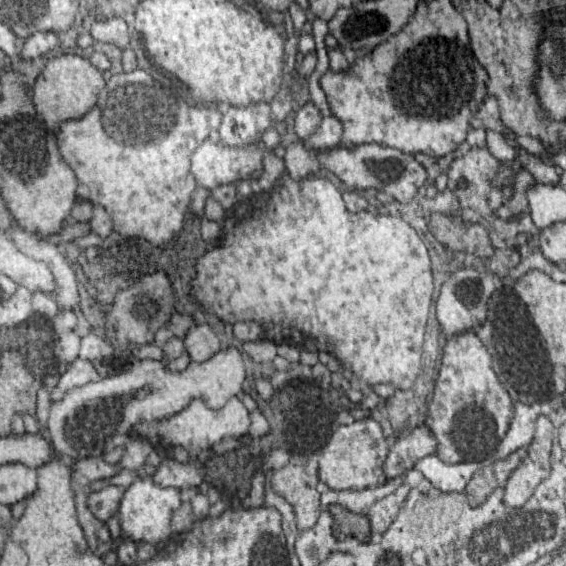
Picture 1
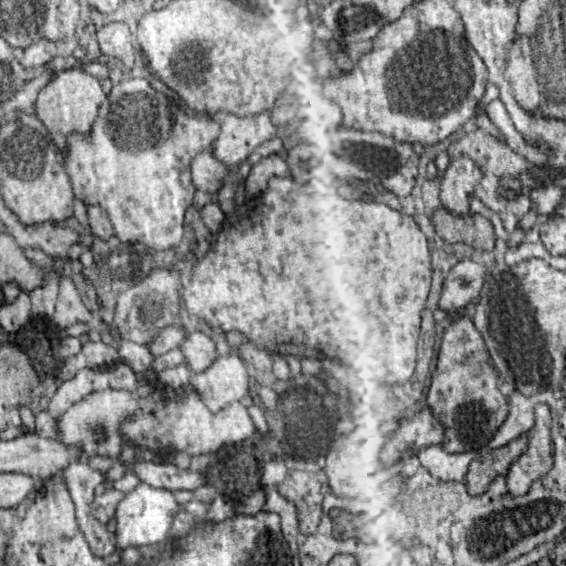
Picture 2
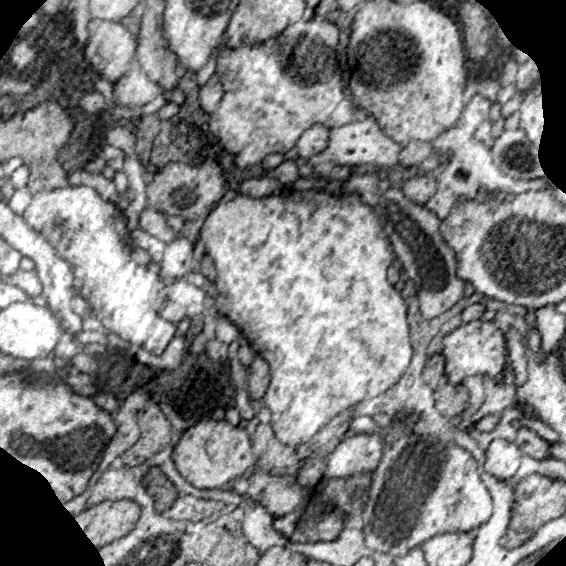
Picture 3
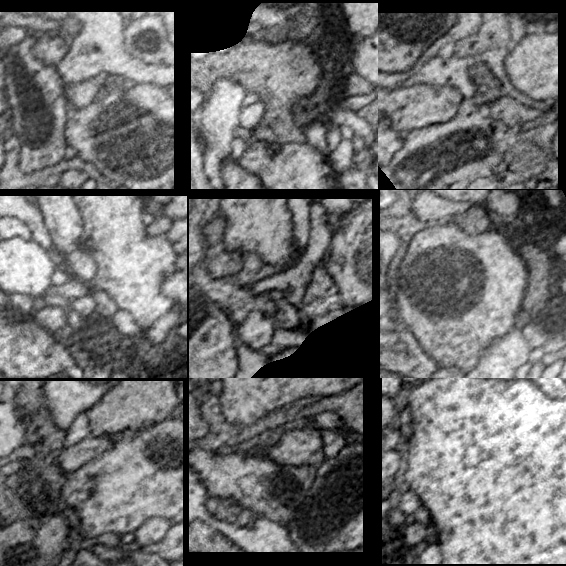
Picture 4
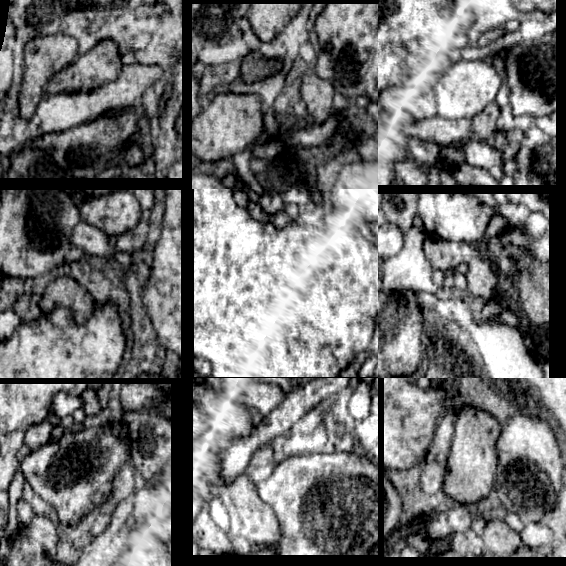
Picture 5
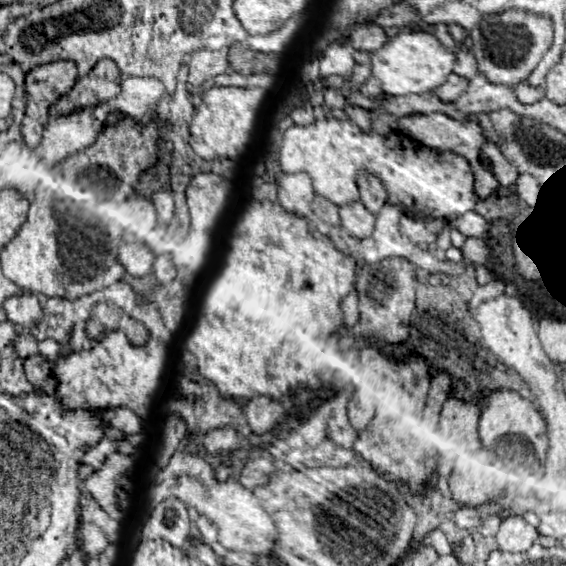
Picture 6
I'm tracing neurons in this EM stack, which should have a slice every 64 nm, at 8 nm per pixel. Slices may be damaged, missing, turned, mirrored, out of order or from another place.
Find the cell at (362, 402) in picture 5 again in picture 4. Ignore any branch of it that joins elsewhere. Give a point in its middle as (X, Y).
(152, 531)

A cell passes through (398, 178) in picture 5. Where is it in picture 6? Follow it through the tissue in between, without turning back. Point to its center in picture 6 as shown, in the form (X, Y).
(372, 194)

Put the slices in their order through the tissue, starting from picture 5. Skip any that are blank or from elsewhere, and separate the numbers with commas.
5, 6, 4, 3, 2, 1

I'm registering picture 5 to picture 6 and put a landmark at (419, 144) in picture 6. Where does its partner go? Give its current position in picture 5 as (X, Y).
(454, 163)

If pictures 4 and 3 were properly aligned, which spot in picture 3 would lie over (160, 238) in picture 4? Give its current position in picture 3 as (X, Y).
(153, 263)

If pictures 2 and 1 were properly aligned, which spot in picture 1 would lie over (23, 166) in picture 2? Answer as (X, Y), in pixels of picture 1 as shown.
(22, 158)

